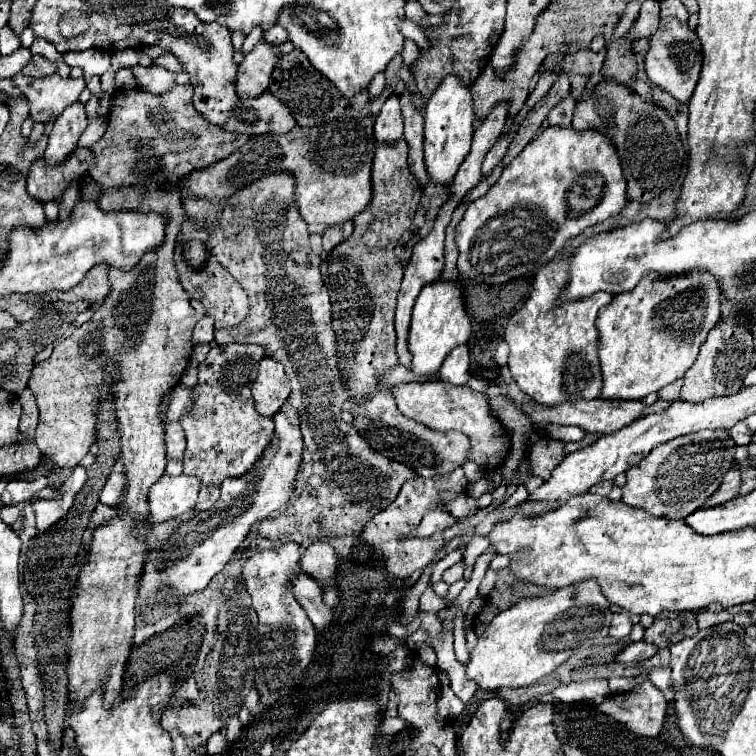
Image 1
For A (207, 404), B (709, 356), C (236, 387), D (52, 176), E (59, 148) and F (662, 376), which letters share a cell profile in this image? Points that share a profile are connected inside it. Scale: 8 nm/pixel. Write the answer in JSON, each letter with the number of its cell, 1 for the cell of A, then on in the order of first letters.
{"A":1,"B":2,"C":1,"D":3,"E":4,"F":5}

